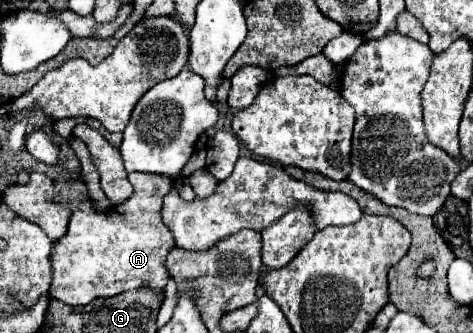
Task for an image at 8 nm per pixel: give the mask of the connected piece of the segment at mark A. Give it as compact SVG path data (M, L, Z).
M132 172L128 179L135 189L131 199L107 213L93 209L81 181L55 181L57 203L67 203L73 215L67 235L53 243L51 297L73 307L83 307L97 297L113 297L133 287L149 285L163 289L167 285L169 273L165 269L165 257L175 247L175 241L161 221L161 205L165 193L173 187L173 177Z

